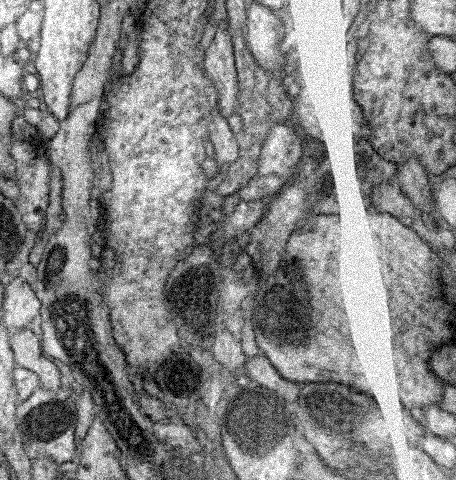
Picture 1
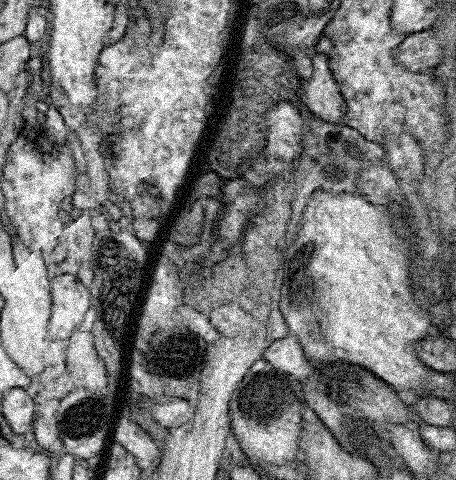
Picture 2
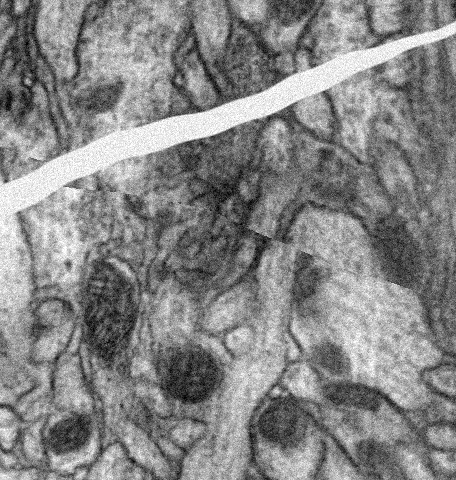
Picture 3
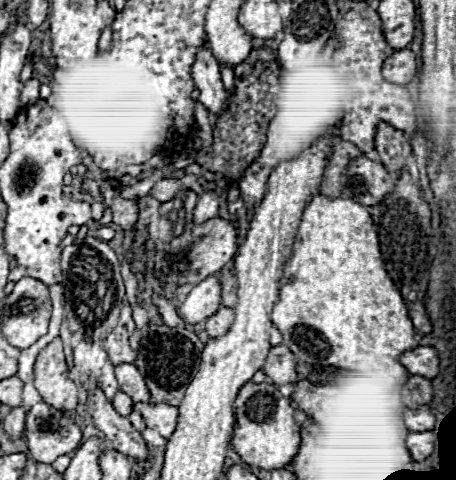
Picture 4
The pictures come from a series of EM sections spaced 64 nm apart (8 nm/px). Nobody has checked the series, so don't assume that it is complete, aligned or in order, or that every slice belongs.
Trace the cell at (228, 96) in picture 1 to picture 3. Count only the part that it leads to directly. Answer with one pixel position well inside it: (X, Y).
(212, 21)

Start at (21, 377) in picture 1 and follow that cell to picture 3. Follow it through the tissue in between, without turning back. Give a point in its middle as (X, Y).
(31, 408)

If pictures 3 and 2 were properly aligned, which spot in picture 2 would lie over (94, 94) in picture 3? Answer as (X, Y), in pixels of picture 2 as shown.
(115, 120)

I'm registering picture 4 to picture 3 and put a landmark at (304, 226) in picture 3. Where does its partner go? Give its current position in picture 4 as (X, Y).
(314, 223)

